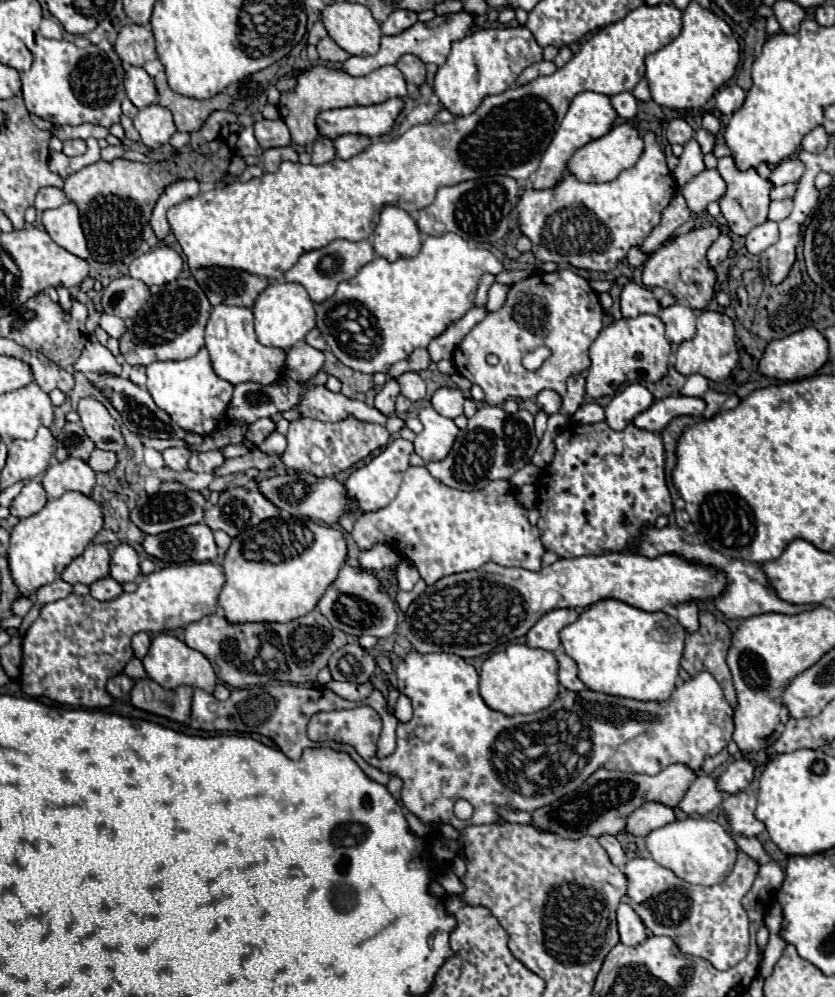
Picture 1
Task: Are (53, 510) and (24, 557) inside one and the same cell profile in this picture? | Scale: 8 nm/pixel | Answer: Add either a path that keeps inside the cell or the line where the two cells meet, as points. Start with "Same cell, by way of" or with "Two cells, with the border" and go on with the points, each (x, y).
Same cell, by way of (48, 540)

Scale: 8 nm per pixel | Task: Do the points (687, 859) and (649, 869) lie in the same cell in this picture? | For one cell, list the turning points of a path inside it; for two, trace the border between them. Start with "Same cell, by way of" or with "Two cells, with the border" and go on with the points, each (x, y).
Two cells, with the border (649, 856), (658, 865), (673, 871), (674, 875), (678, 876), (678, 879), (682, 879), (686, 883), (712, 886), (722, 883), (730, 875), (739, 850)

